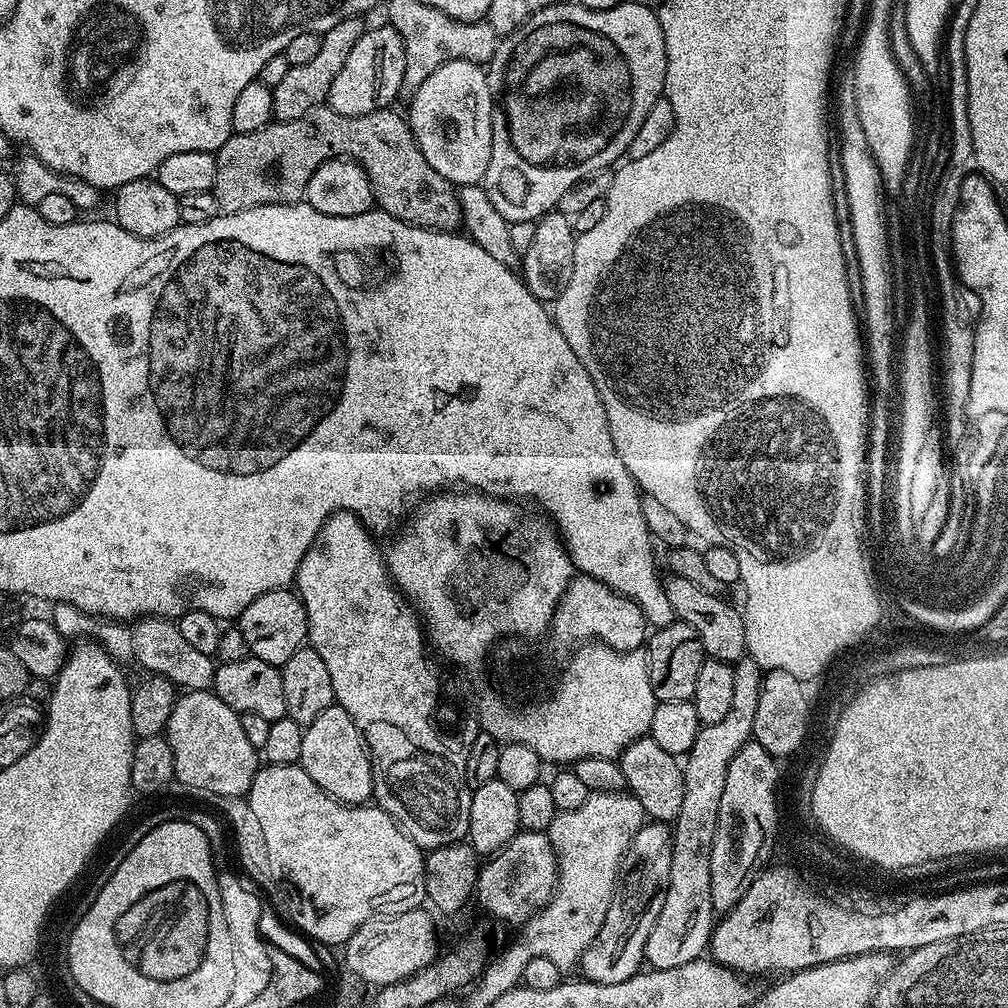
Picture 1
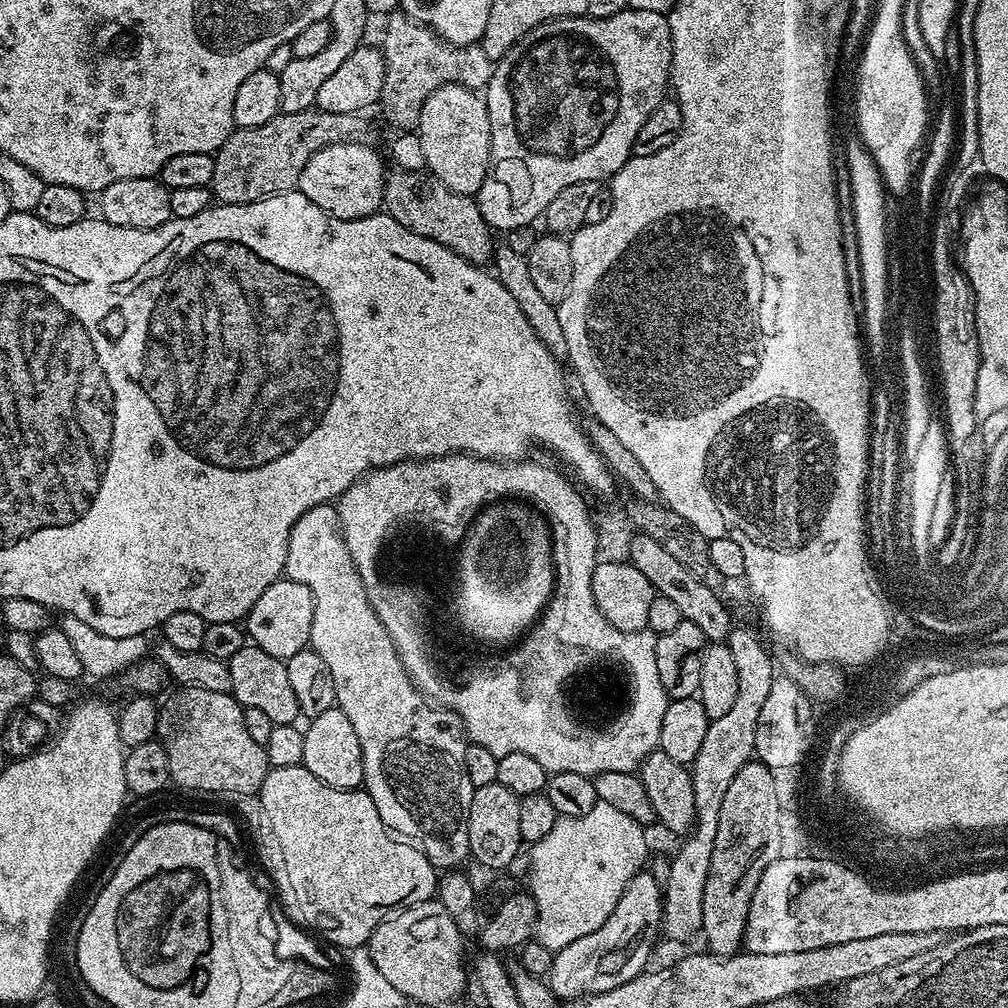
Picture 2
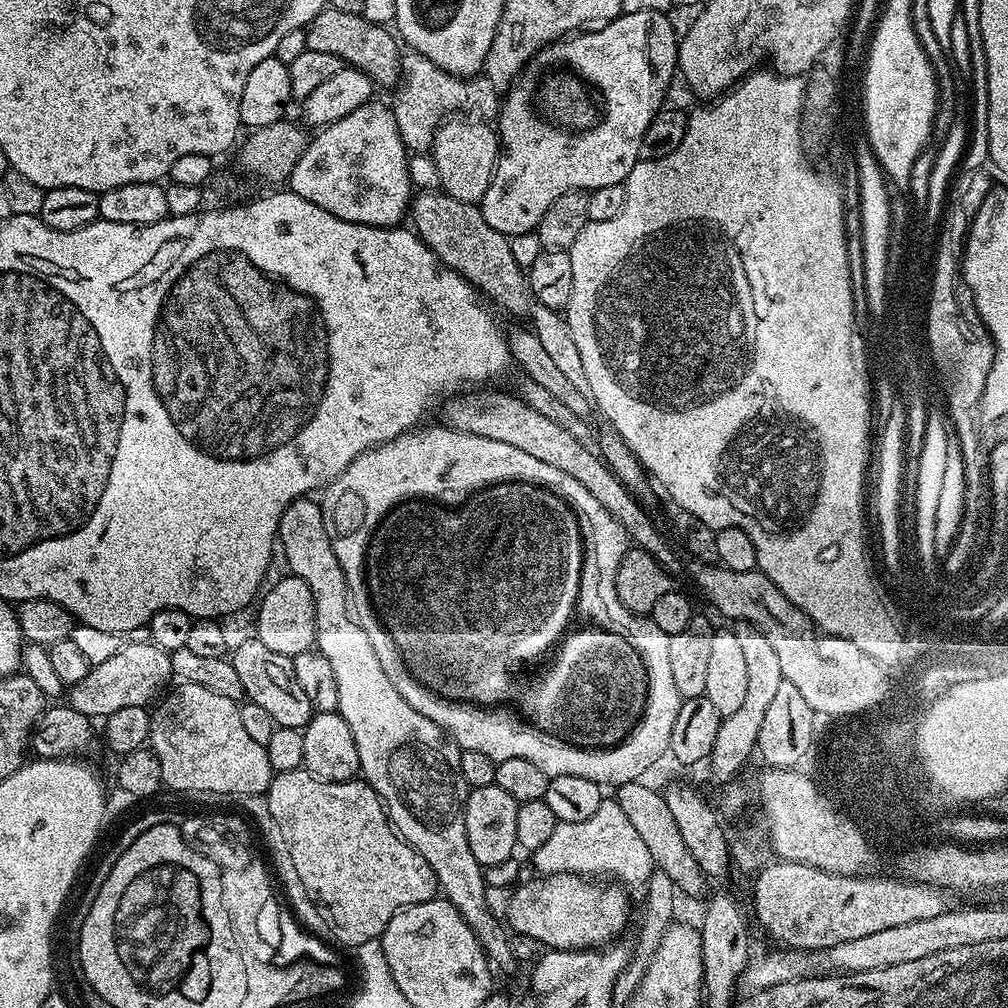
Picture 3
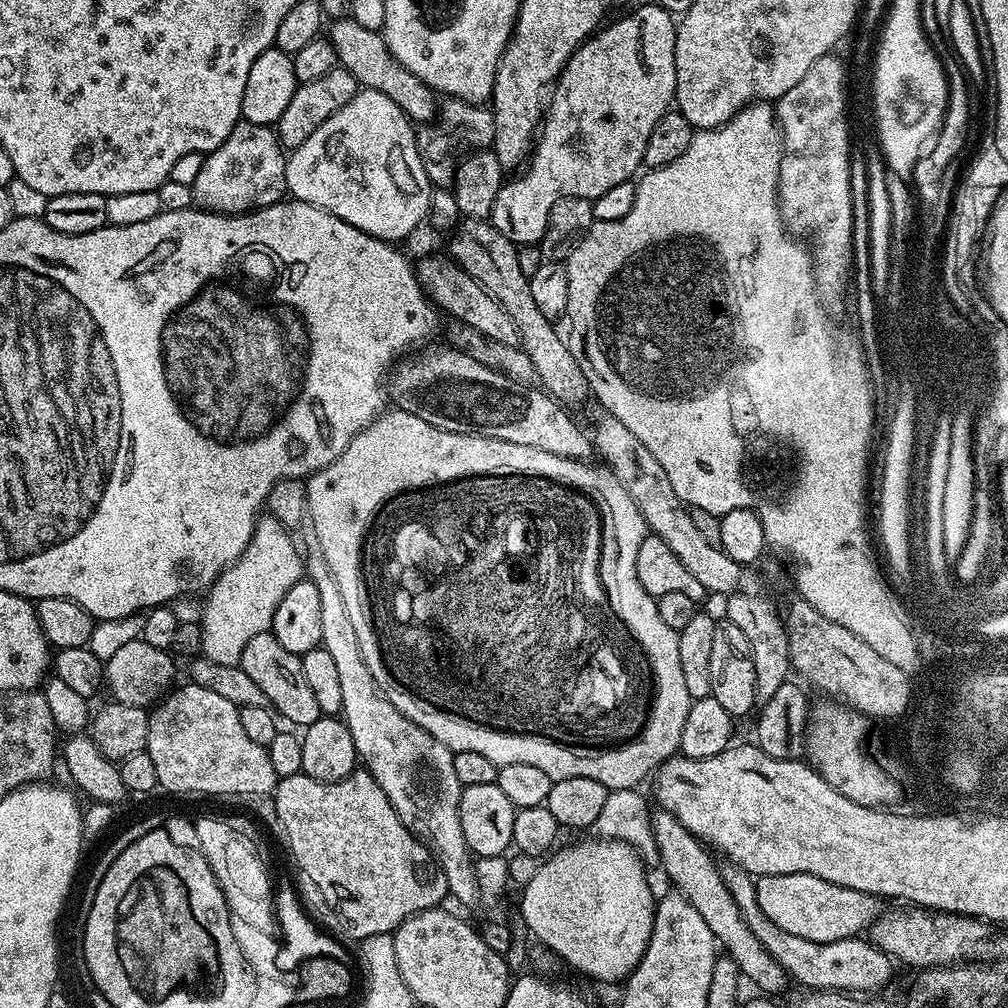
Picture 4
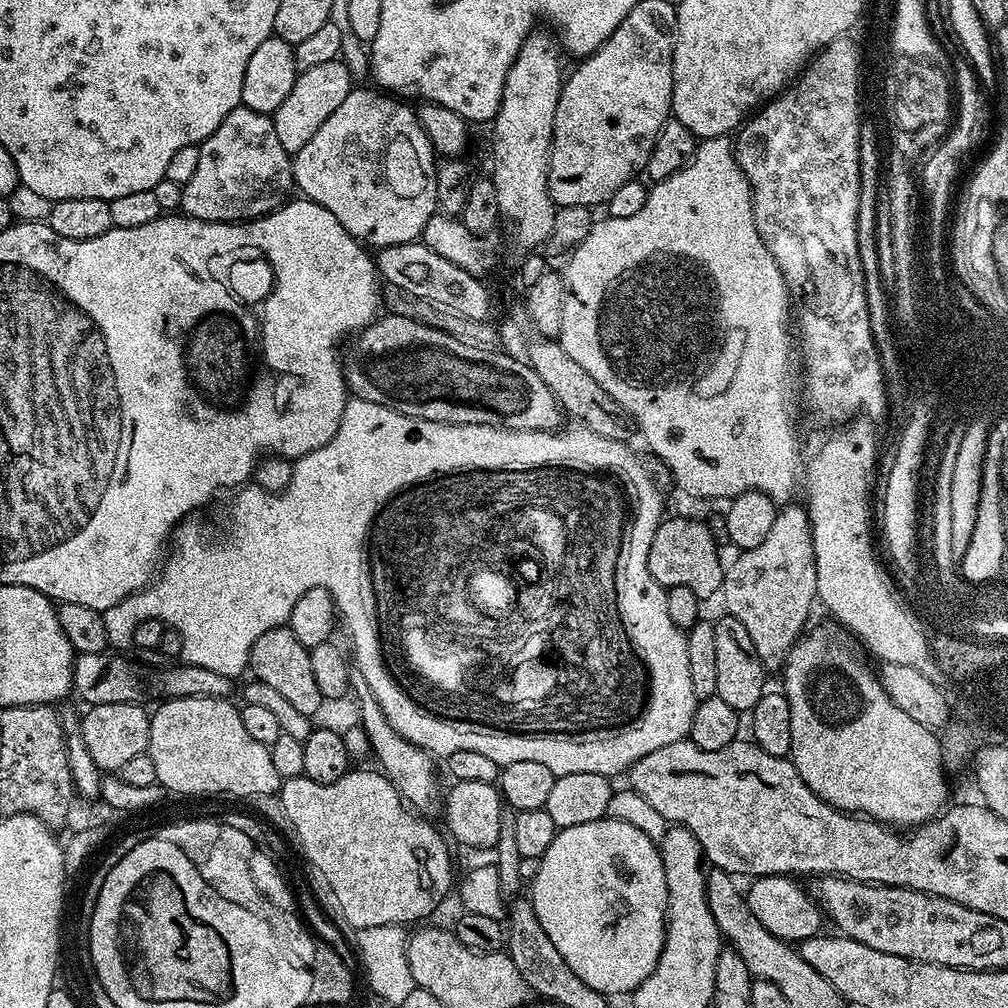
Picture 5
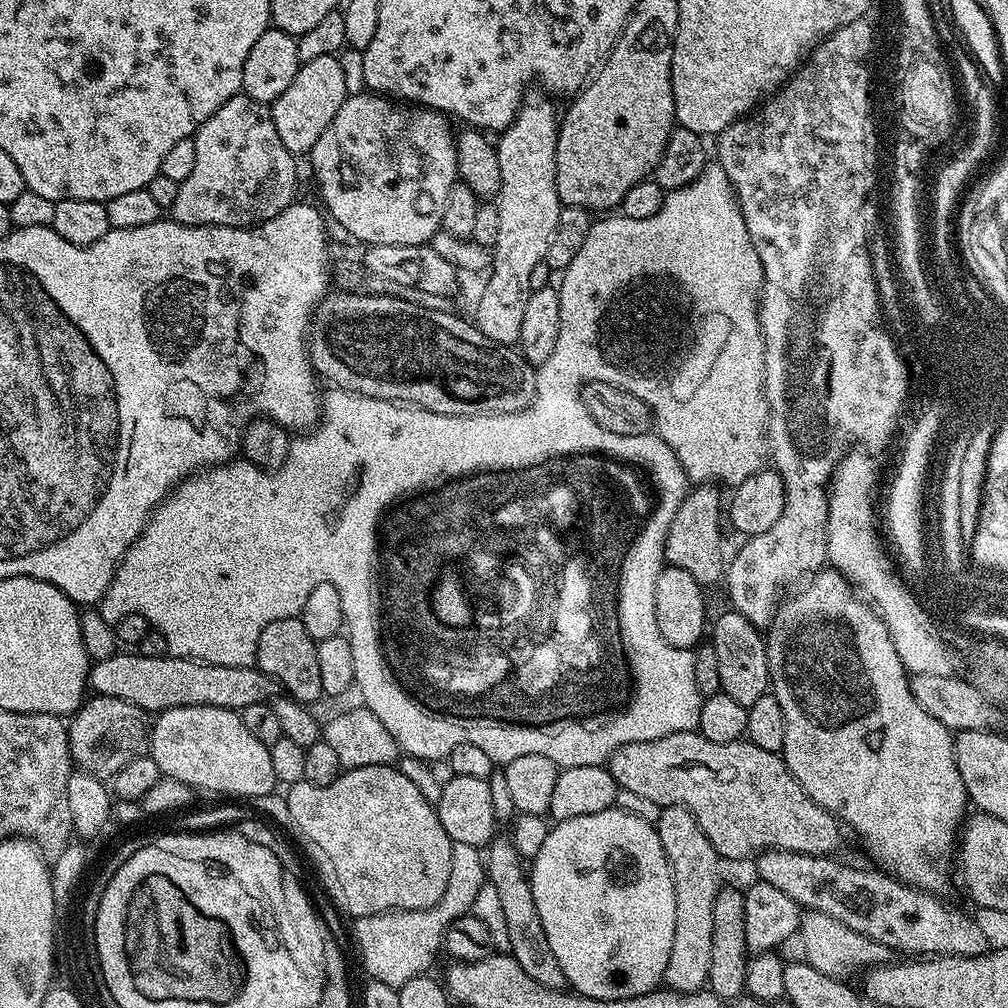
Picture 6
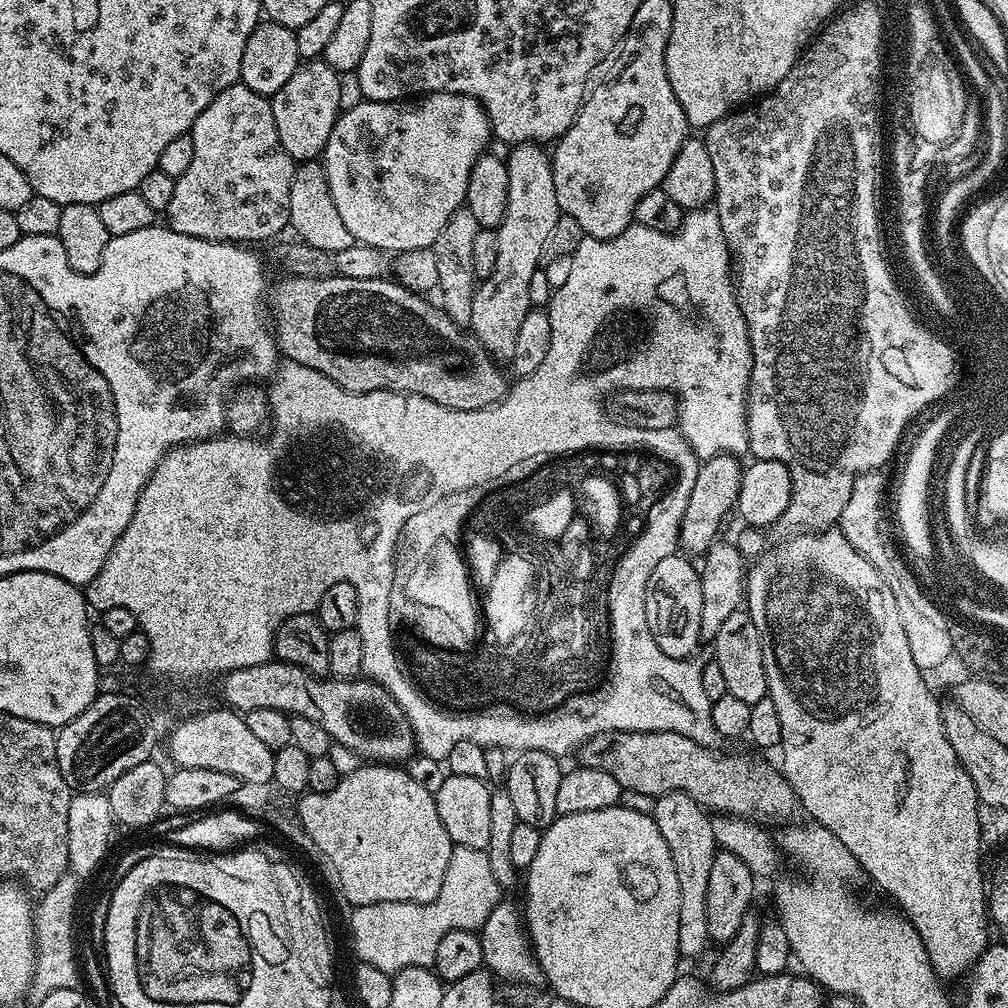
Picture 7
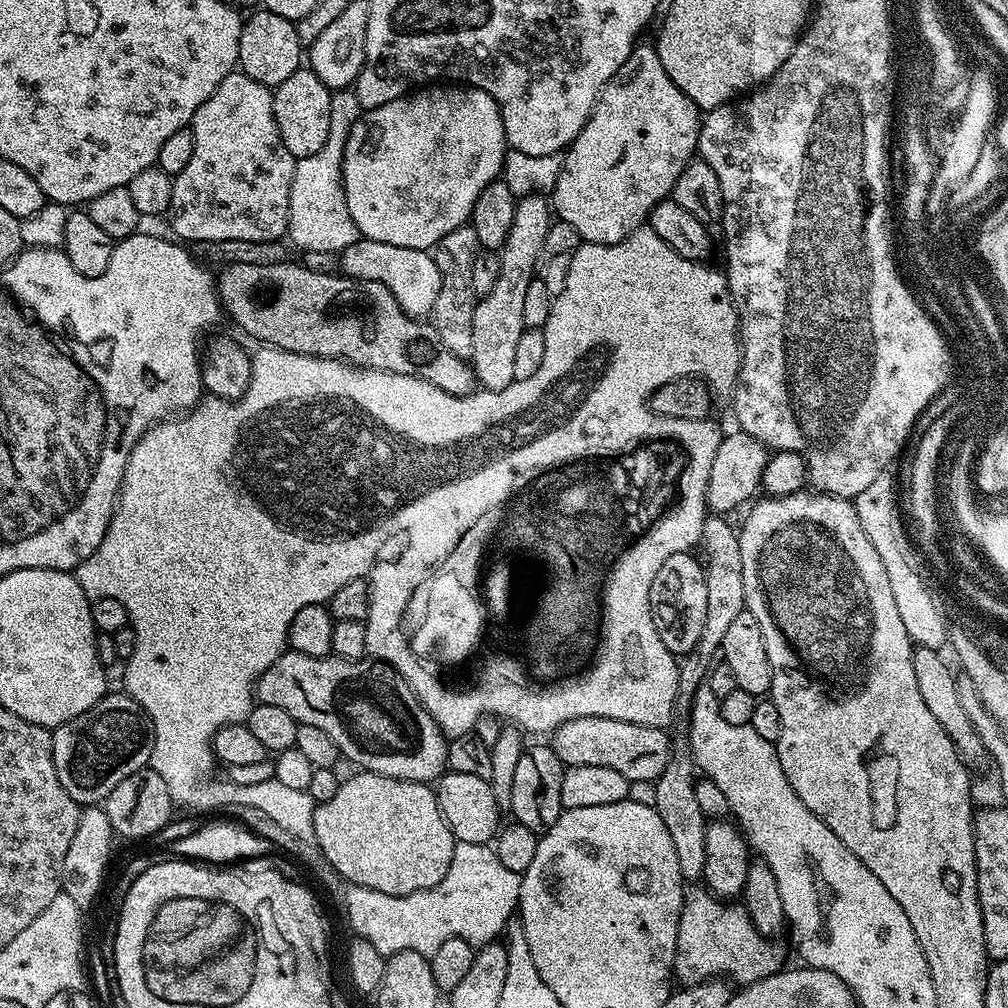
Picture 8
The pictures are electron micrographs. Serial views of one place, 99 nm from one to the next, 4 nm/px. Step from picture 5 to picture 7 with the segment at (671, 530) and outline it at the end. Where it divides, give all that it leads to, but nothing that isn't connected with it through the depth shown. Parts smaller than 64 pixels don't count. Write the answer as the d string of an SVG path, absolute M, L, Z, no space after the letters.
M720 455L705 459L698 470L694 490L681 522L679 551L692 558L703 557L708 547L720 535L724 524L724 515L736 507L738 490L742 486L742 464L735 455Z

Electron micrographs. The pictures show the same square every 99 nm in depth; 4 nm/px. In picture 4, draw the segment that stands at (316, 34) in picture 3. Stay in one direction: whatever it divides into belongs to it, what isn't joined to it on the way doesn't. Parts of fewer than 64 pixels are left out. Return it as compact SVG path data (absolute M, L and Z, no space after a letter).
M350 18L333 19L327 29L326 38L334 46L339 67L354 74L360 88L378 90L378 94L386 94L390 102L394 102L408 115L408 119L417 125L431 124L438 115L438 96L430 86L422 82L422 78L414 78L410 70L390 54L390 46L386 46L383 31L366 30L359 22Z

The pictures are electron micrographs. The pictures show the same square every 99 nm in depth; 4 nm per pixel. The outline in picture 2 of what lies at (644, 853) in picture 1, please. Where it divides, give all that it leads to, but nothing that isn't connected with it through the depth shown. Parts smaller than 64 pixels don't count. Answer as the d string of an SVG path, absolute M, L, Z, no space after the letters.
M641 870L622 890L622 898L618 898L618 906L614 906L614 914L594 930L594 934L586 934L586 938L578 938L578 942L570 942L570 946L562 946L554 954L553 964L546 975L546 983L553 996L561 1001L575 1002L586 996L602 994L606 990L614 990L614 986L622 986L649 967L648 959L652 956L652 943L656 940L656 932L661 931L664 914L664 898L662 884L658 879Z

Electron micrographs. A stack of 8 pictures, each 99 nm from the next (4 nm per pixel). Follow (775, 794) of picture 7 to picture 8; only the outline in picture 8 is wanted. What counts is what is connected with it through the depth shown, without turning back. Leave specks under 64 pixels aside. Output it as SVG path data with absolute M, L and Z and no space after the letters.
M583 716L562 726L551 733L550 747L558 754L565 766L606 766L618 770L622 778L633 780L655 780L666 770L672 756L672 741L663 728L642 726L634 722L622 722L618 718L594 718Z

